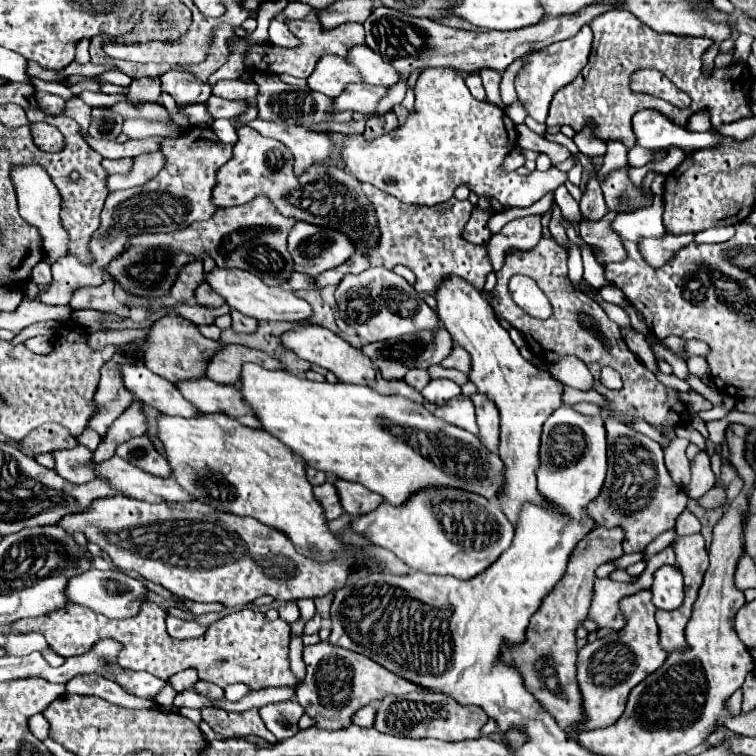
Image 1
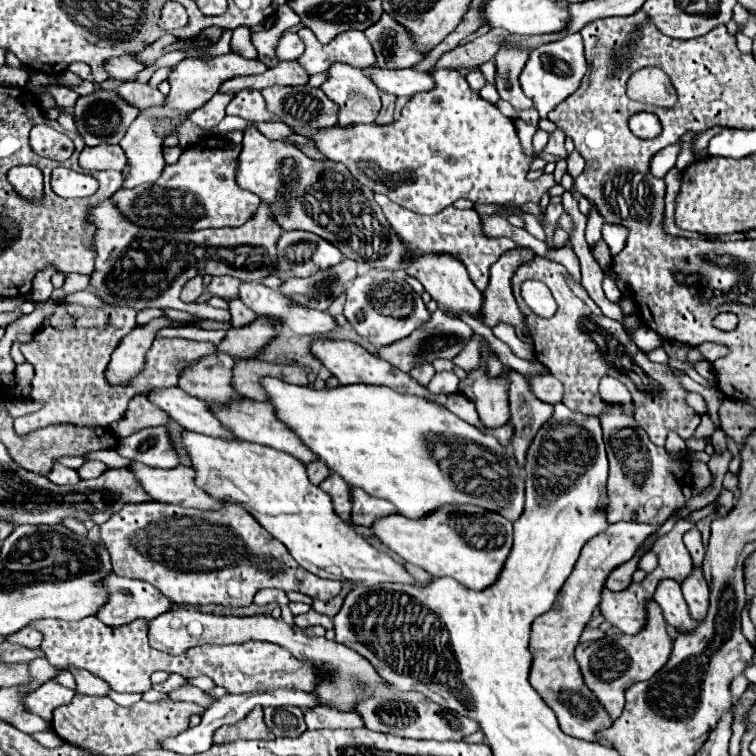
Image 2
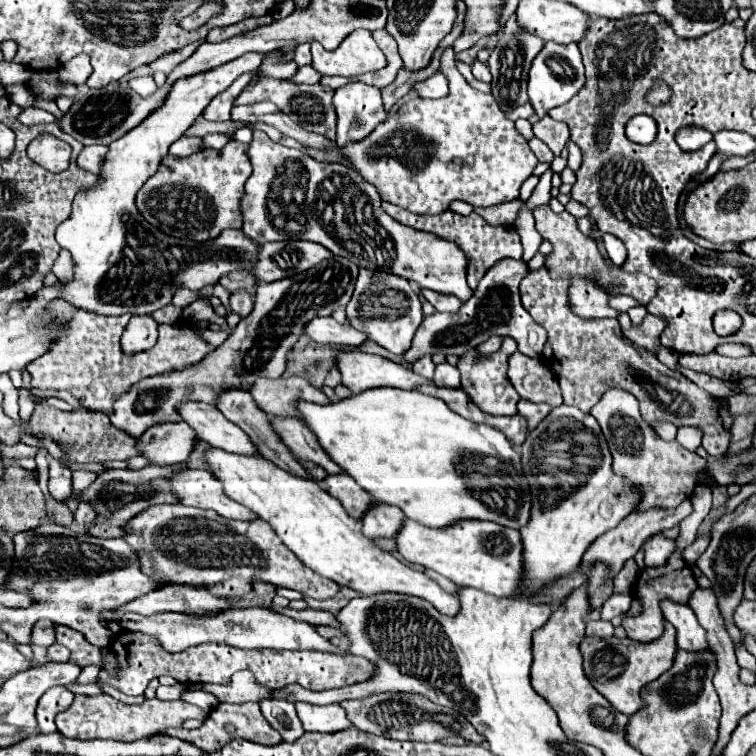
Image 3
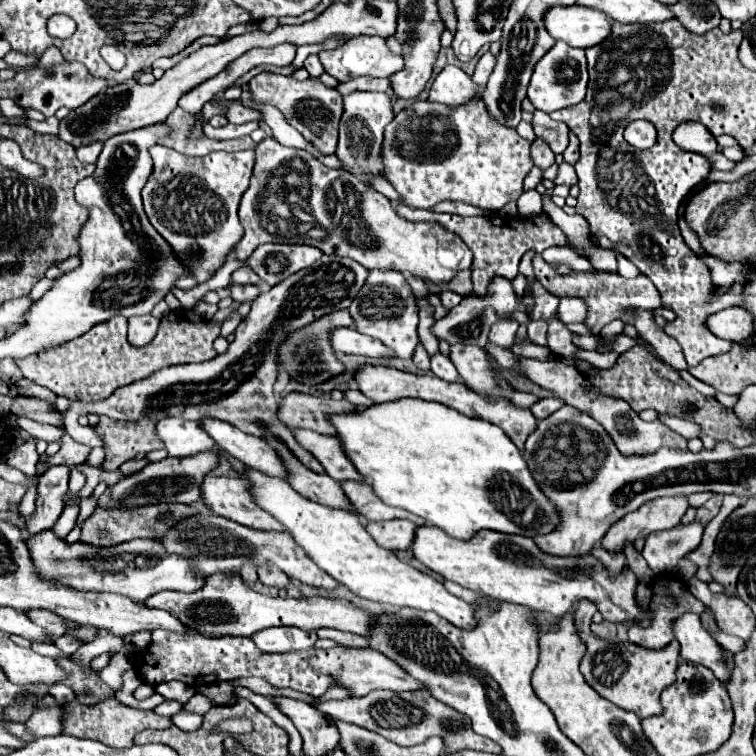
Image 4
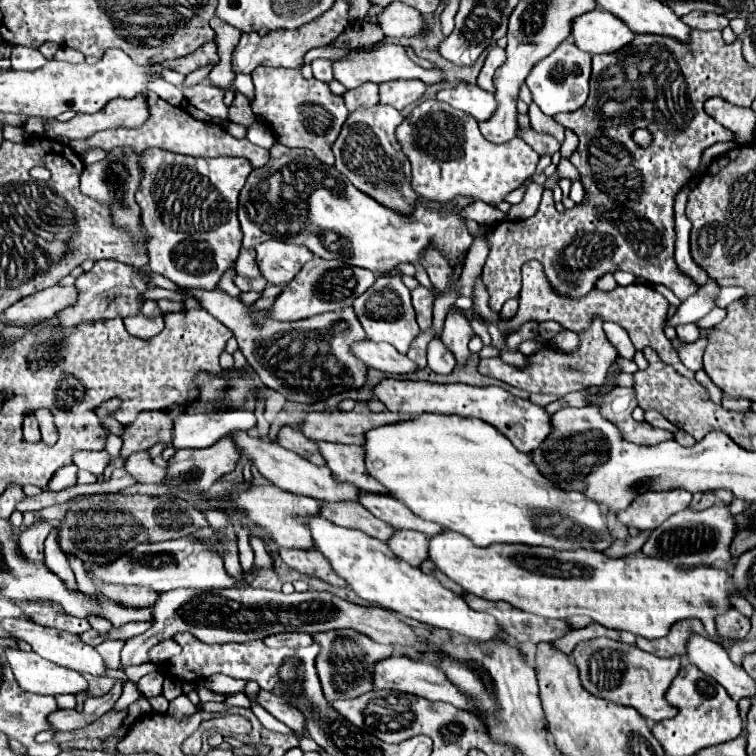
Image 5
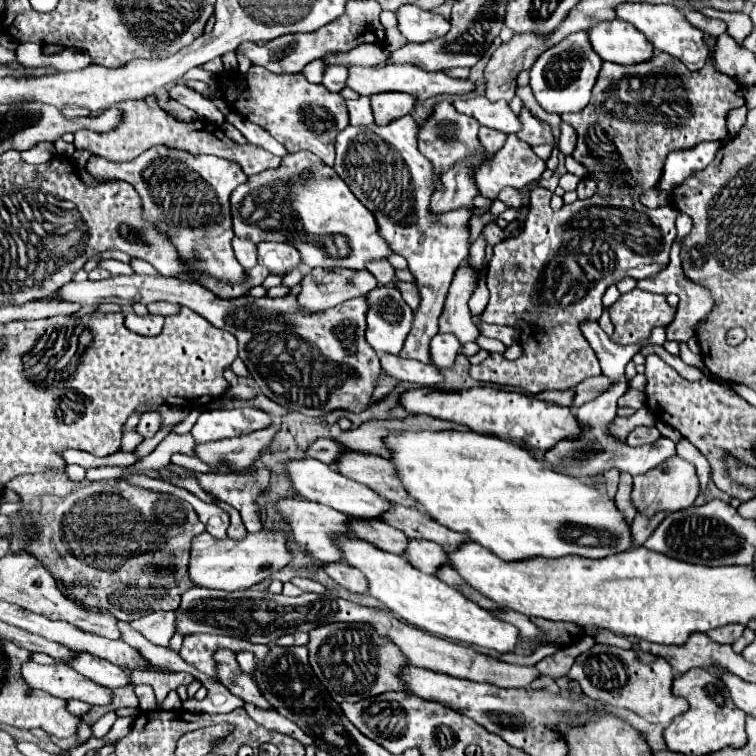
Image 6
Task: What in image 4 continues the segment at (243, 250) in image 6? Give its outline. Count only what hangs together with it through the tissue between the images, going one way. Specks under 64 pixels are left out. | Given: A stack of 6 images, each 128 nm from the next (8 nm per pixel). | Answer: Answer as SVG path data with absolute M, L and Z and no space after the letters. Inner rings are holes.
M238 268L232 272L232 284L260 284L260 278L250 268Z

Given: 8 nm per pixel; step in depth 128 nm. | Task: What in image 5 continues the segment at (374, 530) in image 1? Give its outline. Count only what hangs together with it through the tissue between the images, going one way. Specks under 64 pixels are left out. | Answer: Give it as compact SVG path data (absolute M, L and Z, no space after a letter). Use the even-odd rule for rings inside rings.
M452 530L428 538L428 558L466 592L486 600L504 600L544 618L566 620L574 614L586 614L606 628L628 630L648 640L666 636L668 628L678 620L700 618L707 634L720 640L725 649L733 643L725 643L718 636L714 618L730 606L728 594L736 588L730 572L712 566L682 570L642 552L614 560L596 550L552 550L528 544L478 548Z

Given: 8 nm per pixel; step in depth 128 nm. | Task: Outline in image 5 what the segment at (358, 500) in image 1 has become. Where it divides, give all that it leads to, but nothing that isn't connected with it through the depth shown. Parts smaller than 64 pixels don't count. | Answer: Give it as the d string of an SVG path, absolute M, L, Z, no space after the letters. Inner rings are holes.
M394 530L392 540L386 542L388 548L412 566L420 566L428 558L428 536L416 530Z

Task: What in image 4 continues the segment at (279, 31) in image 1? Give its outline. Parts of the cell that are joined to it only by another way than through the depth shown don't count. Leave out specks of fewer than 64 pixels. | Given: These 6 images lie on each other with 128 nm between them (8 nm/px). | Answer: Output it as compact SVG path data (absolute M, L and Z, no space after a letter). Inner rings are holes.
M310 54L310 56L306 58L304 68L308 70L308 74L310 74L310 76L320 76L320 74L324 72L324 68L322 68L322 64L320 64L320 60L318 60L318 56L316 56L316 54Z

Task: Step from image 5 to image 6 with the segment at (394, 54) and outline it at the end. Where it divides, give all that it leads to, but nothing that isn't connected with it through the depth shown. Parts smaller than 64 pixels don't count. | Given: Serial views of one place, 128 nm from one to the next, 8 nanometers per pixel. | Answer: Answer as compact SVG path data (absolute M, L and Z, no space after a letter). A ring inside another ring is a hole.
M386 64L386 66L372 66L372 68L350 66L346 86L358 94L376 94L376 92L386 92L386 90L400 90L400 92L408 92L408 94L422 98L422 100L436 96L436 94L442 94L442 92L466 94L470 90L474 90L474 84L470 80L448 78L442 72L424 72L422 68L416 68L414 64Z

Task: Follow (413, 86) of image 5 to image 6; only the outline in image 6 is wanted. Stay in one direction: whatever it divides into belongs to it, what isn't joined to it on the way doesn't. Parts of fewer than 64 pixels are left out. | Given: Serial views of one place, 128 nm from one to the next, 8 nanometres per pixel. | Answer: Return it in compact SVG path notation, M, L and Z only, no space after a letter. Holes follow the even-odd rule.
M378 92L372 94L372 112L376 124L386 124L394 118L406 116L414 108L414 96L406 92Z

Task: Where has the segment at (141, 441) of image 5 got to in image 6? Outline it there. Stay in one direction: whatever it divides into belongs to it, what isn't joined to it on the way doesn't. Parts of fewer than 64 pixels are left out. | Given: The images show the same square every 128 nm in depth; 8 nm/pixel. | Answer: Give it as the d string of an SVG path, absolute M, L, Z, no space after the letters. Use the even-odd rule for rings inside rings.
M142 412L136 432L144 439L152 438L161 428L162 420L158 412Z

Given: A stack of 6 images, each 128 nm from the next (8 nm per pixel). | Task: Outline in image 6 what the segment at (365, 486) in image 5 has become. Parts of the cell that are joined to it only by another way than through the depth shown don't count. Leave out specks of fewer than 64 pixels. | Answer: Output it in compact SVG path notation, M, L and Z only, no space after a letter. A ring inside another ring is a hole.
M344 450L336 460L338 472L352 478L376 494L402 506L416 506L416 502L406 494L400 480L394 476L394 466L376 454L364 454L356 450Z

